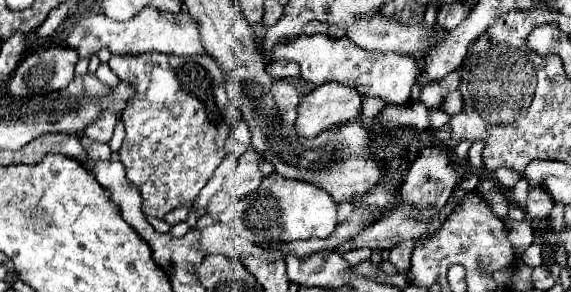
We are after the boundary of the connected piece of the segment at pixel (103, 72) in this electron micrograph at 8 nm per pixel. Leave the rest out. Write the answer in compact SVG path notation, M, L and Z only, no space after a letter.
M100 64L100 66L98 66L96 76L98 76L98 80L102 80L104 84L108 84L110 88L116 88L116 86L118 86L118 82L120 82L120 80L118 80L118 76L116 76L116 74L106 66L106 64Z

